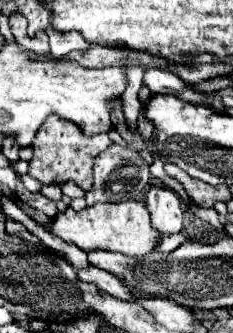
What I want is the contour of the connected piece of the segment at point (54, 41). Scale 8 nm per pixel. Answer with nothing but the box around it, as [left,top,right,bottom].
[46,28,90,58]

